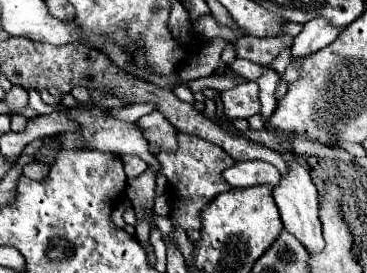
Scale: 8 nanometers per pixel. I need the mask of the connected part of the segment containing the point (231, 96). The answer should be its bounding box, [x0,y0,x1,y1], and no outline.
[221,82,259,120]

